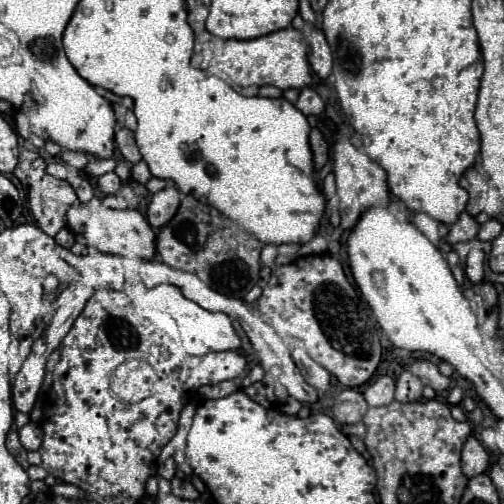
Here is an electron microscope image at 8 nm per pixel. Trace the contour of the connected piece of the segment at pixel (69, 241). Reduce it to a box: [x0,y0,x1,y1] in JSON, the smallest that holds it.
[54,227,76,249]

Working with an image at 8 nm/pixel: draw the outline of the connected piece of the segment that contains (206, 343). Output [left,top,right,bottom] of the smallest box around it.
[126,277,248,355]

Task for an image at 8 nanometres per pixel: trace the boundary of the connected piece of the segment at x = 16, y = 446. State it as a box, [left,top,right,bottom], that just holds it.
[6,429,30,469]

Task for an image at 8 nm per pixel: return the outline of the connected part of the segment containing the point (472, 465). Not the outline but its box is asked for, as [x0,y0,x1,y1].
[462,437,490,477]

